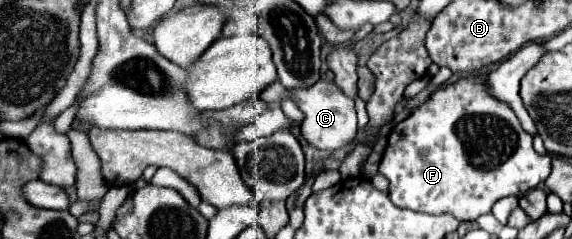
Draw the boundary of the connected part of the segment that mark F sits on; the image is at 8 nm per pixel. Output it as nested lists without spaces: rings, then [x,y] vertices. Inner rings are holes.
[[[486,71],[470,73],[454,83],[444,83],[422,107],[394,125],[378,169],[390,181],[390,201],[394,205],[428,215],[449,213],[459,221],[470,222],[489,213],[500,198],[524,195],[546,181],[552,169],[552,157],[542,157],[534,151],[532,137],[522,129],[520,119],[508,105],[502,105],[502,101],[490,97],[490,93],[482,89],[482,77],[486,77]]]

